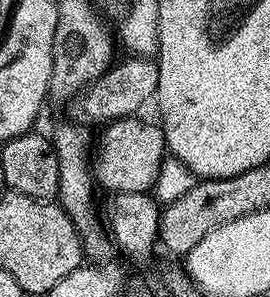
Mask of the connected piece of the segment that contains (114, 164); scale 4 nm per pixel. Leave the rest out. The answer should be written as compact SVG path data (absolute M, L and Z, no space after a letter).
M143 116L130 118L116 118L108 121L102 127L103 135L98 135L97 145L93 150L93 177L100 187L103 186L111 194L121 192L141 192L142 194L154 191L155 181L161 172L163 163L168 157L167 141L163 135L162 125L146 122Z

